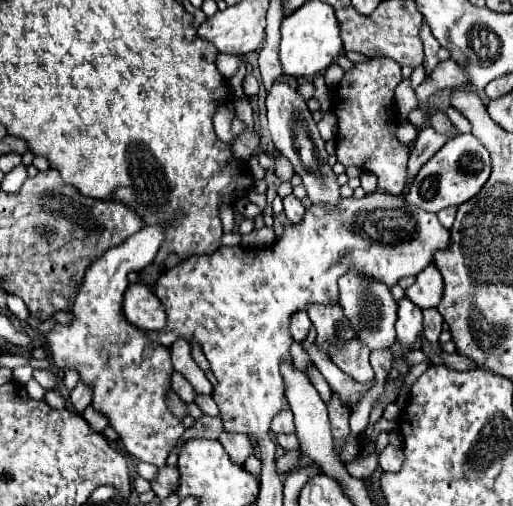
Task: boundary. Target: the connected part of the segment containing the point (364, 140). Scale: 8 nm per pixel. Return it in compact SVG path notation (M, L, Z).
M371 58L365 64L355 64L335 88L335 116L339 120L337 132L337 160L343 166L357 166L373 172L383 192L399 196L407 182L409 148L395 138L393 126L393 90L401 82L401 66L391 58Z

